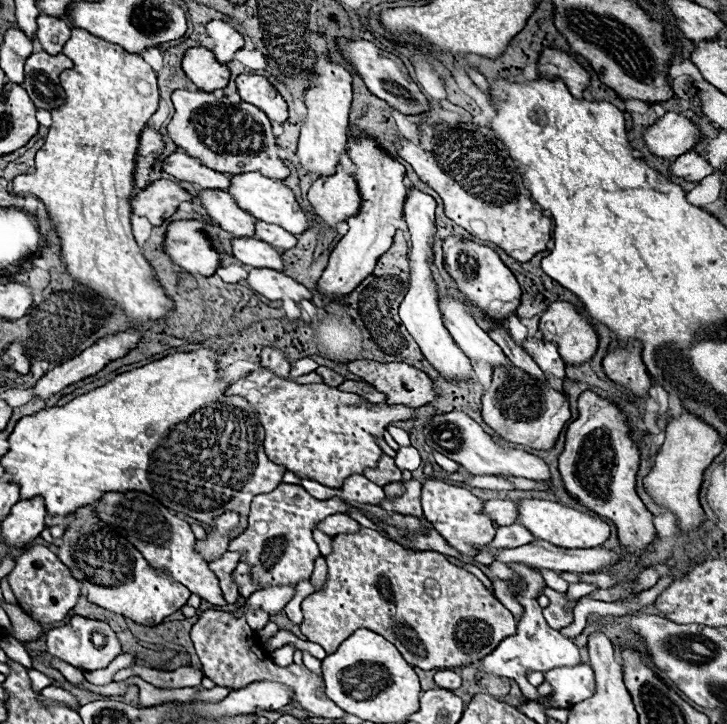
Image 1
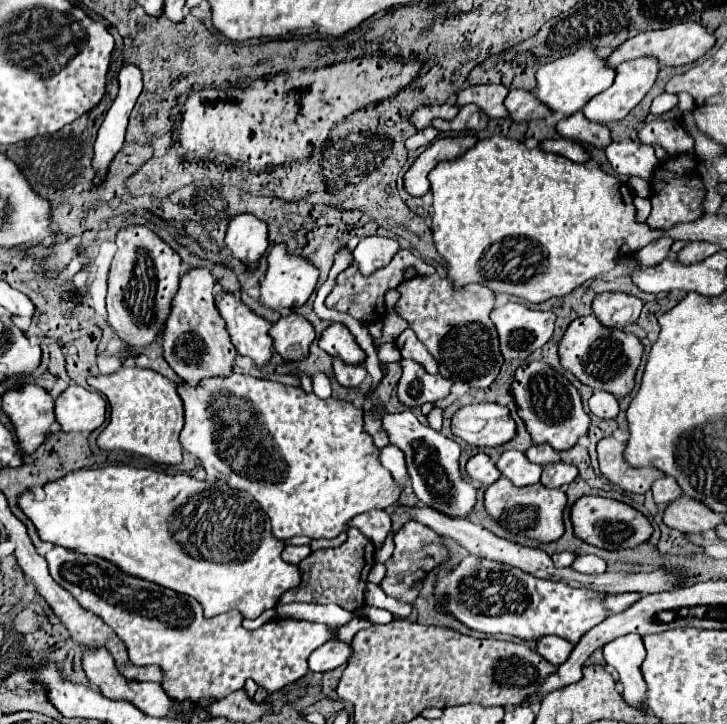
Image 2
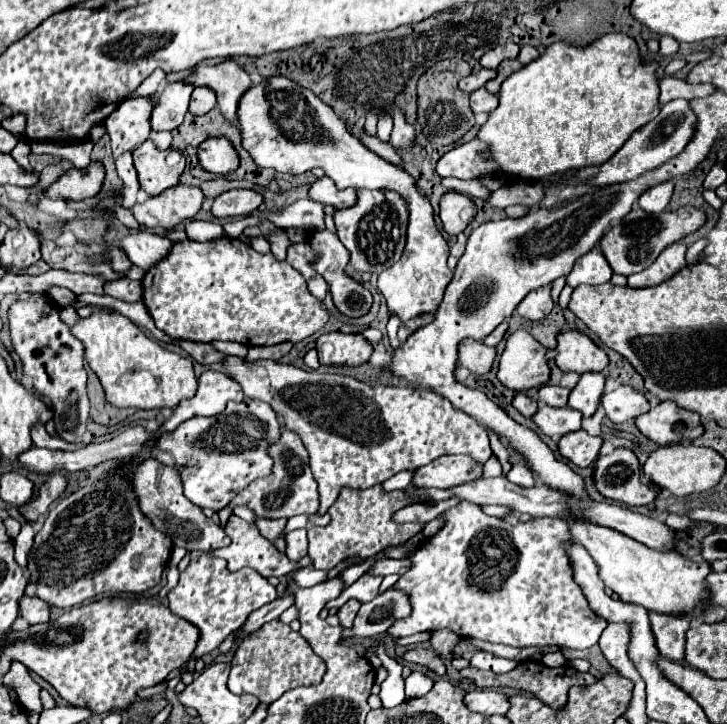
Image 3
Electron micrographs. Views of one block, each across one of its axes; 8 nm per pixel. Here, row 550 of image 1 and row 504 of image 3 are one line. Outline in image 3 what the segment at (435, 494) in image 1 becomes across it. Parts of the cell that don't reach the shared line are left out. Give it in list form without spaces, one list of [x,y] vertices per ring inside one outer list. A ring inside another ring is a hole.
[[[460,502],[458,506],[450,508],[446,516],[446,526],[436,536],[420,544],[416,554],[410,558],[412,568],[396,582],[396,588],[410,596],[412,614],[394,622],[386,630],[386,636],[396,640],[418,632],[436,632],[448,628],[458,636],[470,636],[514,648],[554,644],[560,648],[586,650],[598,642],[608,622],[590,610],[580,586],[572,578],[566,546],[574,542],[574,538],[566,522],[558,518],[534,518],[530,522],[520,522],[512,512],[504,518],[494,518],[486,516],[478,504],[470,502]]]

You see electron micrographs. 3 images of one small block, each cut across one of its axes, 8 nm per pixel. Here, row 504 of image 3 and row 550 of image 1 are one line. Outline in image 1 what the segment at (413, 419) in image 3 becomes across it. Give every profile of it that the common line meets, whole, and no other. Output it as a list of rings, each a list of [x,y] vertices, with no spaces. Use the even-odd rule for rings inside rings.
[[[314,530],[314,542],[318,544],[318,548],[320,548],[322,556],[328,556],[328,554],[332,552],[332,548],[330,548],[332,538],[330,538],[328,534],[324,534],[324,532],[320,532],[320,530]]]

